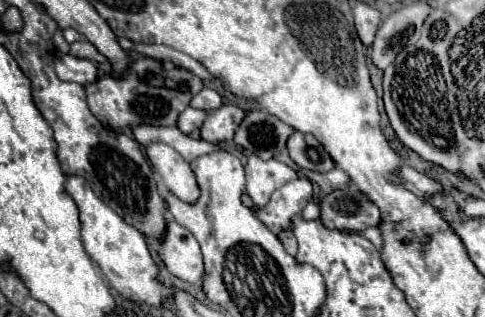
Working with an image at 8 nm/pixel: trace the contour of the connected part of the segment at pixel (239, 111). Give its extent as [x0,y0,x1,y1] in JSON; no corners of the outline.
[202,105,248,143]

